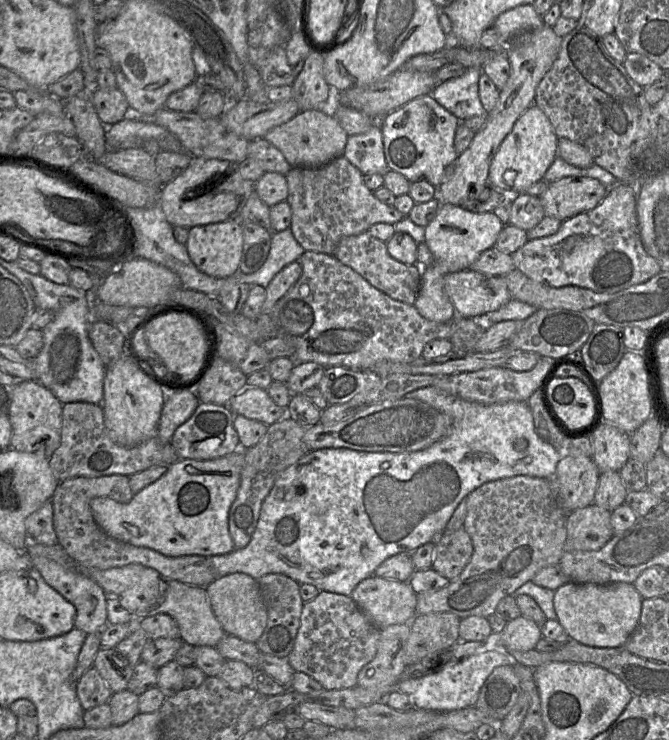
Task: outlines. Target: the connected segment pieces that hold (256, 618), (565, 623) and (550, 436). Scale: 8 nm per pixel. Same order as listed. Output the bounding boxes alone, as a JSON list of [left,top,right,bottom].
[[206,573,268,643],[553,582,642,648],[527,389,570,452]]

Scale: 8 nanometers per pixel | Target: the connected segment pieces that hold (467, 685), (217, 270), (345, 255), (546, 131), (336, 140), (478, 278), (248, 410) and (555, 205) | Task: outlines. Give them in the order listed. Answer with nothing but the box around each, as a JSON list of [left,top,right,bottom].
[[395,643,512,712],[186,220,243,278],[333,231,422,305],[489,104,558,194],[263,105,348,167],[444,269,512,318],[228,385,286,426],[539,176,608,222]]

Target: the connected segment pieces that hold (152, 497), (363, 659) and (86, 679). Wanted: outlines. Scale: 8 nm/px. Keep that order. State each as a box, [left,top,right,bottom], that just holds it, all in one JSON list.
[[89,450,244,557],[288,591,380,690],[76,667,113,711]]

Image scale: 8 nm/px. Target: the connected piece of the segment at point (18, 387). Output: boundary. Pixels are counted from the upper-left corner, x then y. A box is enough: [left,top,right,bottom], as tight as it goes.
[8,380,63,459]

